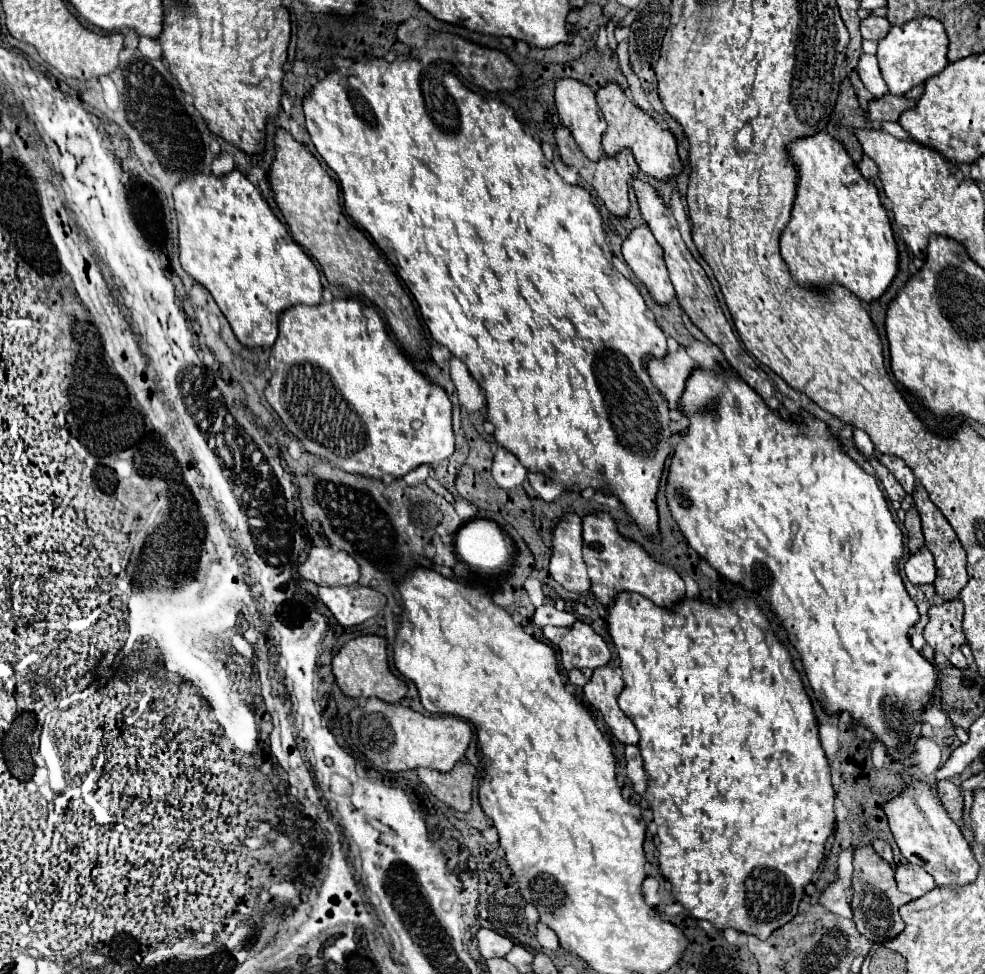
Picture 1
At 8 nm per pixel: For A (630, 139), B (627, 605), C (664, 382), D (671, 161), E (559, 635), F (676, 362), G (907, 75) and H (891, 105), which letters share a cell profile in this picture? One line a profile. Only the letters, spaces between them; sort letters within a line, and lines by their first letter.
A D
B
C F
E
G
H

